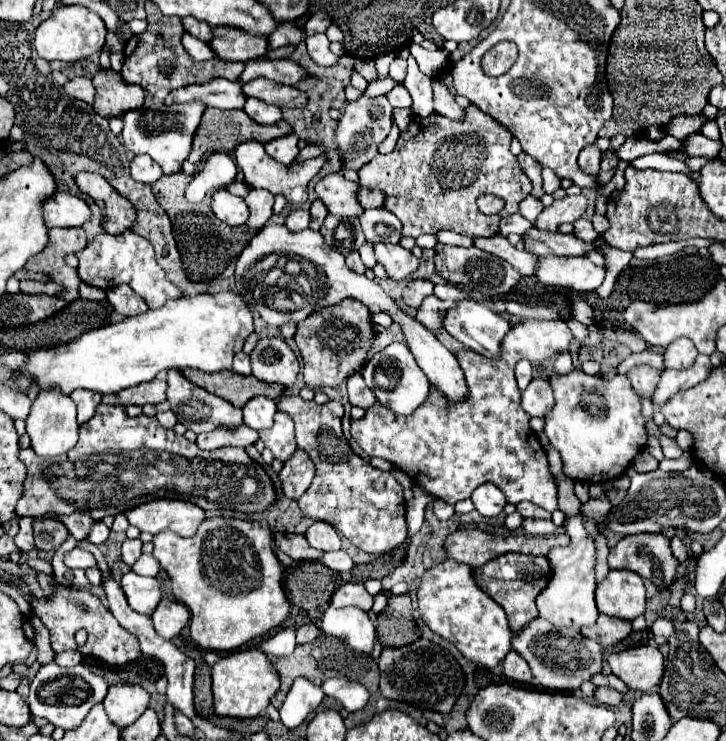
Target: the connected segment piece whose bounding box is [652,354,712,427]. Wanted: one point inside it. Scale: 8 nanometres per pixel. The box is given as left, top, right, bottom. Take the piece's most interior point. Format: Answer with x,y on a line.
671,382

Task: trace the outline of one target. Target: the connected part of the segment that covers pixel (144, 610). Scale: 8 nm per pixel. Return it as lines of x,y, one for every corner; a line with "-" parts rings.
126,572
120,584
132,610
146,616
154,612
154,608
160,602
160,584
156,578
138,576
136,572

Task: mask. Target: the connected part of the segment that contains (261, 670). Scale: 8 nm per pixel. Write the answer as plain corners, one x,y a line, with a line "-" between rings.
258,648
232,652
218,660
212,666
212,694
214,694
214,712
218,716
232,716
232,718
256,718
260,712
266,710
270,698
276,694
280,686
278,672
274,670
272,662
264,652

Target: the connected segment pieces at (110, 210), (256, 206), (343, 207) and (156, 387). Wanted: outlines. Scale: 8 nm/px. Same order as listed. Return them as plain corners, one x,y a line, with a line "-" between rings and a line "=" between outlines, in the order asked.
78,172
74,176
78,188
86,192
104,212
102,228
108,234
122,234
130,228
130,224
136,220
136,212
132,204
120,196
102,176
92,172
=
250,190
244,198
244,202
250,208
250,218
246,222
248,230
260,230
268,218
272,216
272,204
274,204
274,194
268,190
=
342,172
328,174
316,184
318,198
326,204
330,214
338,216
360,216
364,212
364,208
356,198
358,190
360,186
356,182
346,180
=
150,380
138,386
132,386
130,390
120,390
118,394
110,394
110,396
102,396
102,402
106,404
160,404
166,400
166,380

